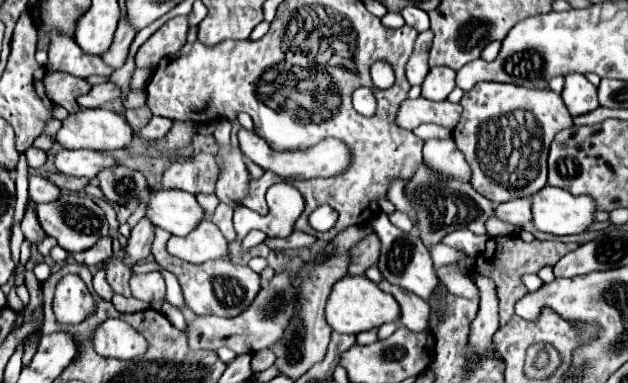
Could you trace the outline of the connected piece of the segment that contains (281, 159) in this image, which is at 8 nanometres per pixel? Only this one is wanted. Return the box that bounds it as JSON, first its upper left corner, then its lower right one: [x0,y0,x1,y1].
[238,129,350,179]

